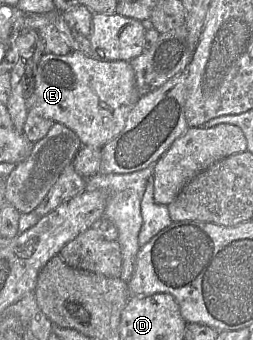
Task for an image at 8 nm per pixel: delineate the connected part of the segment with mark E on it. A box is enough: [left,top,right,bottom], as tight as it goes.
[26,50,141,148]

